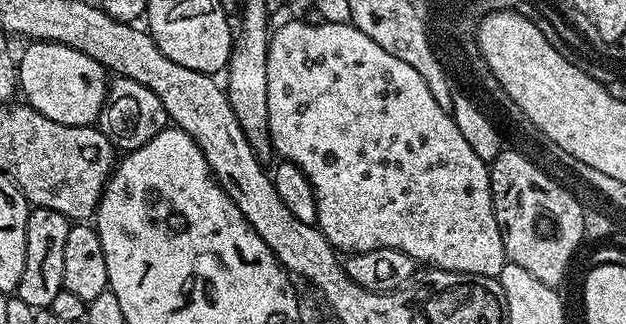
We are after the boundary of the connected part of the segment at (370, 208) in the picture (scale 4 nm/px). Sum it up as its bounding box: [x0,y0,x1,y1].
[268,19,508,276]

